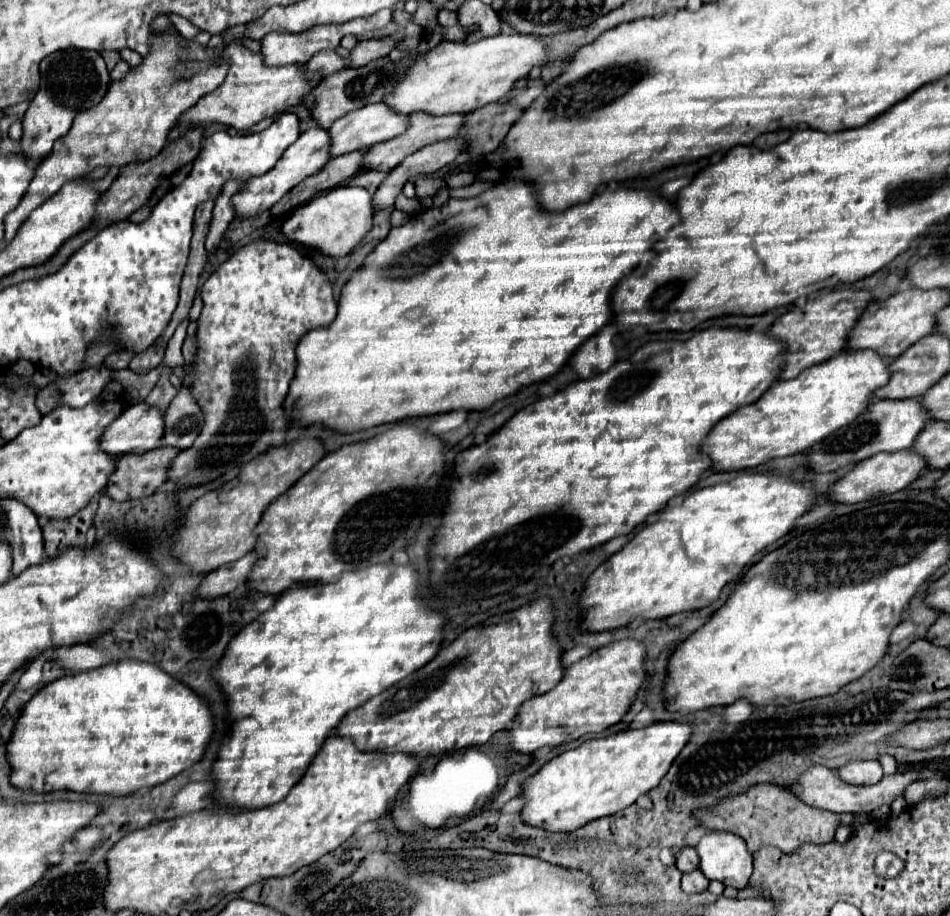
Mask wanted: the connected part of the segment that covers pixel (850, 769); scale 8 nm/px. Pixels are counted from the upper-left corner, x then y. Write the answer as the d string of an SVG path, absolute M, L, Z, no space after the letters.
M854 760L840 768L838 776L848 784L878 784L884 774L876 760Z

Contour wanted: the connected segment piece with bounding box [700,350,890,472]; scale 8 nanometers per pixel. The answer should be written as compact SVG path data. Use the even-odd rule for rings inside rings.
M872 350L840 352L822 364L802 370L794 380L774 382L758 402L722 418L702 440L700 448L710 456L712 468L720 472L756 468L772 458L804 452L866 412L870 394L890 380L888 364L890 360Z

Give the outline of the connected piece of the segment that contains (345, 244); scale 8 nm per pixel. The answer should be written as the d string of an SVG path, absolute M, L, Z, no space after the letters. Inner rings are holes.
M340 186L316 196L310 204L294 210L282 224L282 232L288 240L306 248L314 248L324 256L342 258L370 232L372 228L372 194L364 188Z

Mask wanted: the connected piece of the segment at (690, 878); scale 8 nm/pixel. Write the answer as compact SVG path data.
M694 870L694 872L682 876L682 890L686 894L704 892L704 890L708 890L708 884L710 884L710 880L700 870Z

